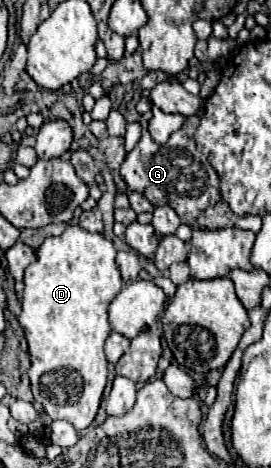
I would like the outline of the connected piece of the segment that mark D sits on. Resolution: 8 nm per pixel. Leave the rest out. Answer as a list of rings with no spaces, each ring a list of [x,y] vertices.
[[[68,226],[62,236],[46,238],[36,252],[36,262],[26,268],[22,311],[18,322],[28,340],[30,352],[30,382],[34,402],[40,402],[52,420],[66,420],[76,430],[84,430],[96,418],[102,392],[107,383],[108,361],[104,356],[104,342],[110,334],[108,304],[122,288],[122,278],[116,268],[116,248],[102,234],[86,232],[80,226]]]

